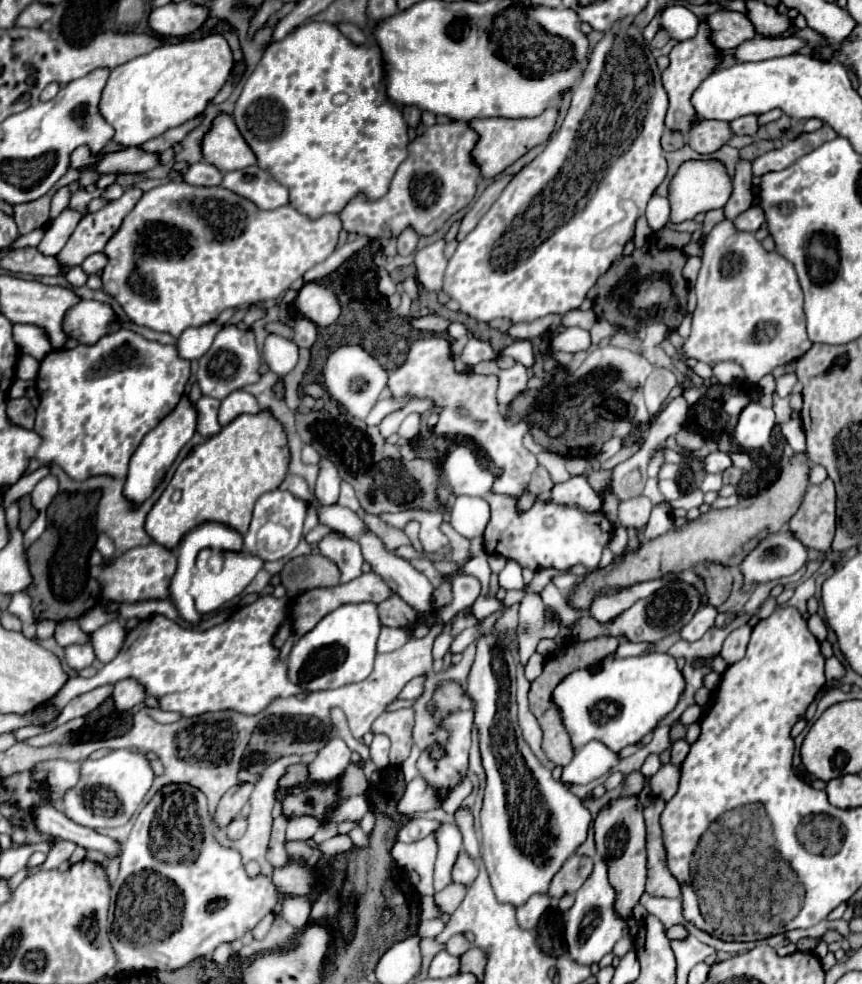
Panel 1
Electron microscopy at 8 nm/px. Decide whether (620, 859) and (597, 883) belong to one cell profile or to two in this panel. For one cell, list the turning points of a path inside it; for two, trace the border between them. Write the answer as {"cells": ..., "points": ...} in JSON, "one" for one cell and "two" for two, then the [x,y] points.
{"cells":"two","points":[[598,856],[606,859],[607,863],[610,864],[608,878],[609,883],[615,889],[614,910],[617,917],[619,917]]}

